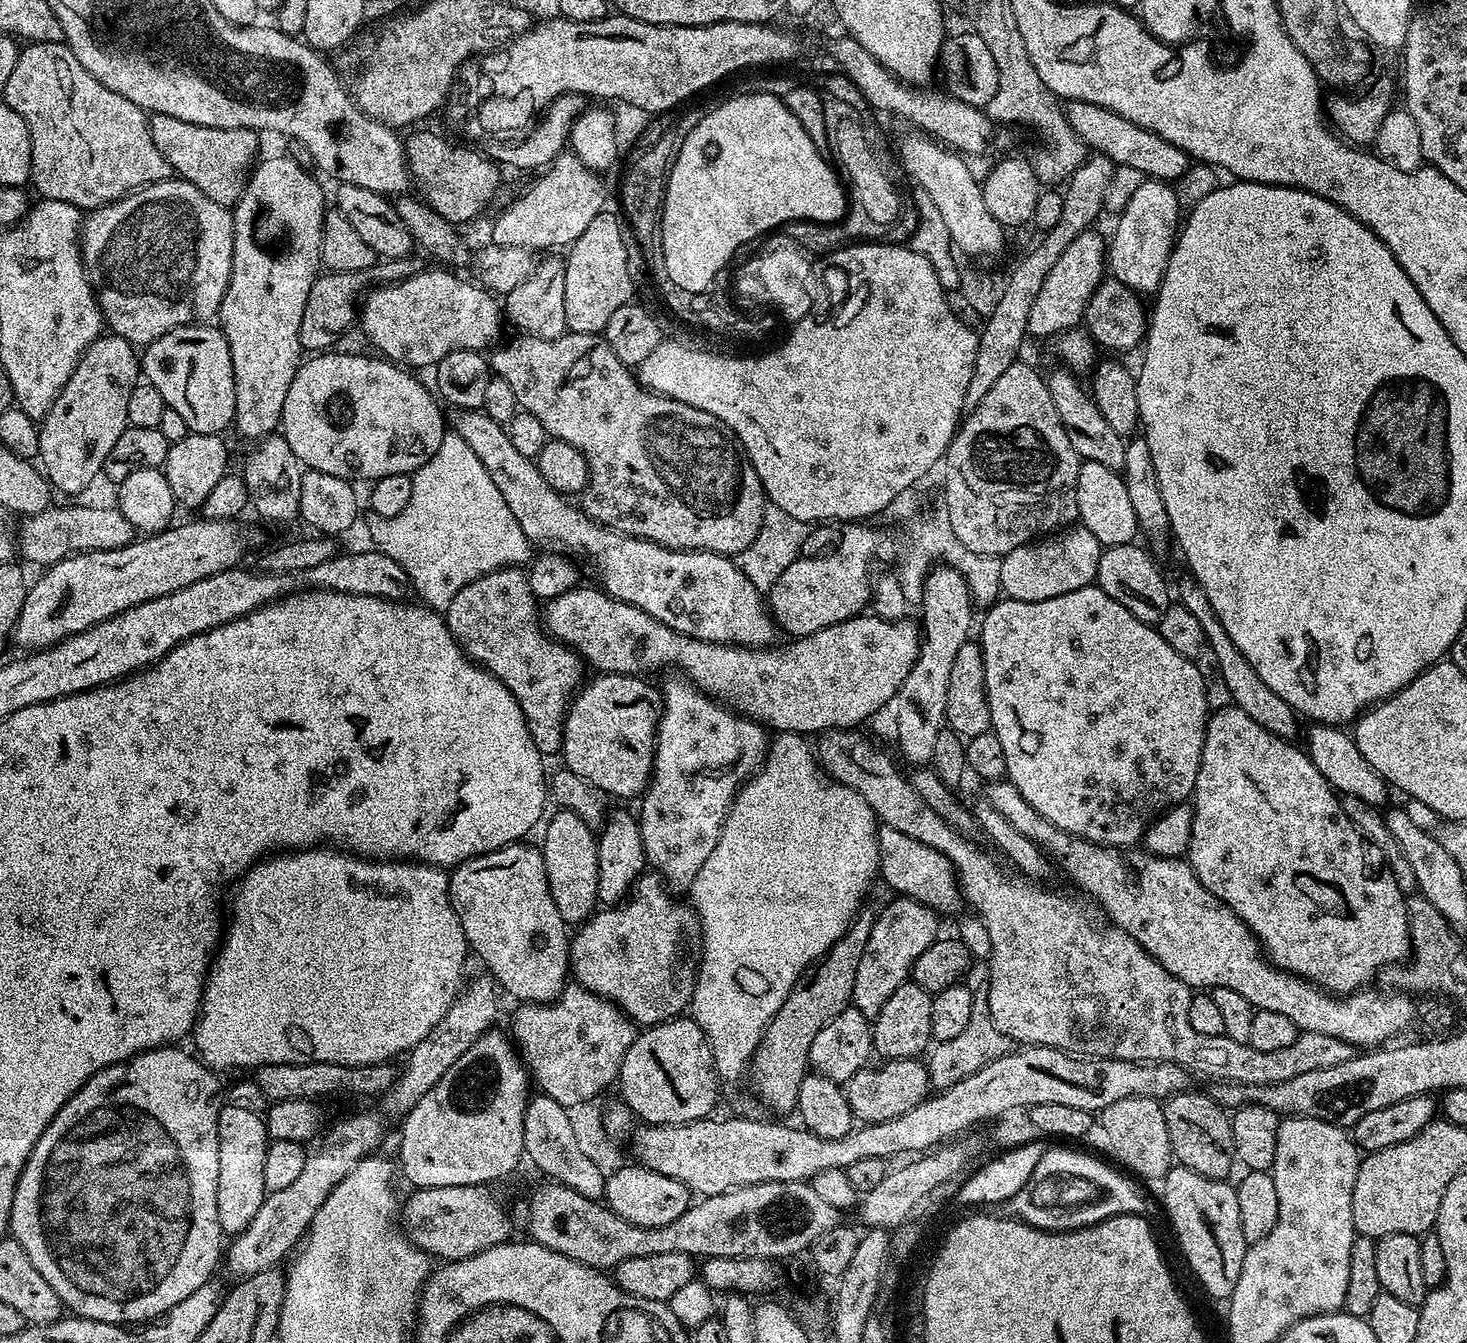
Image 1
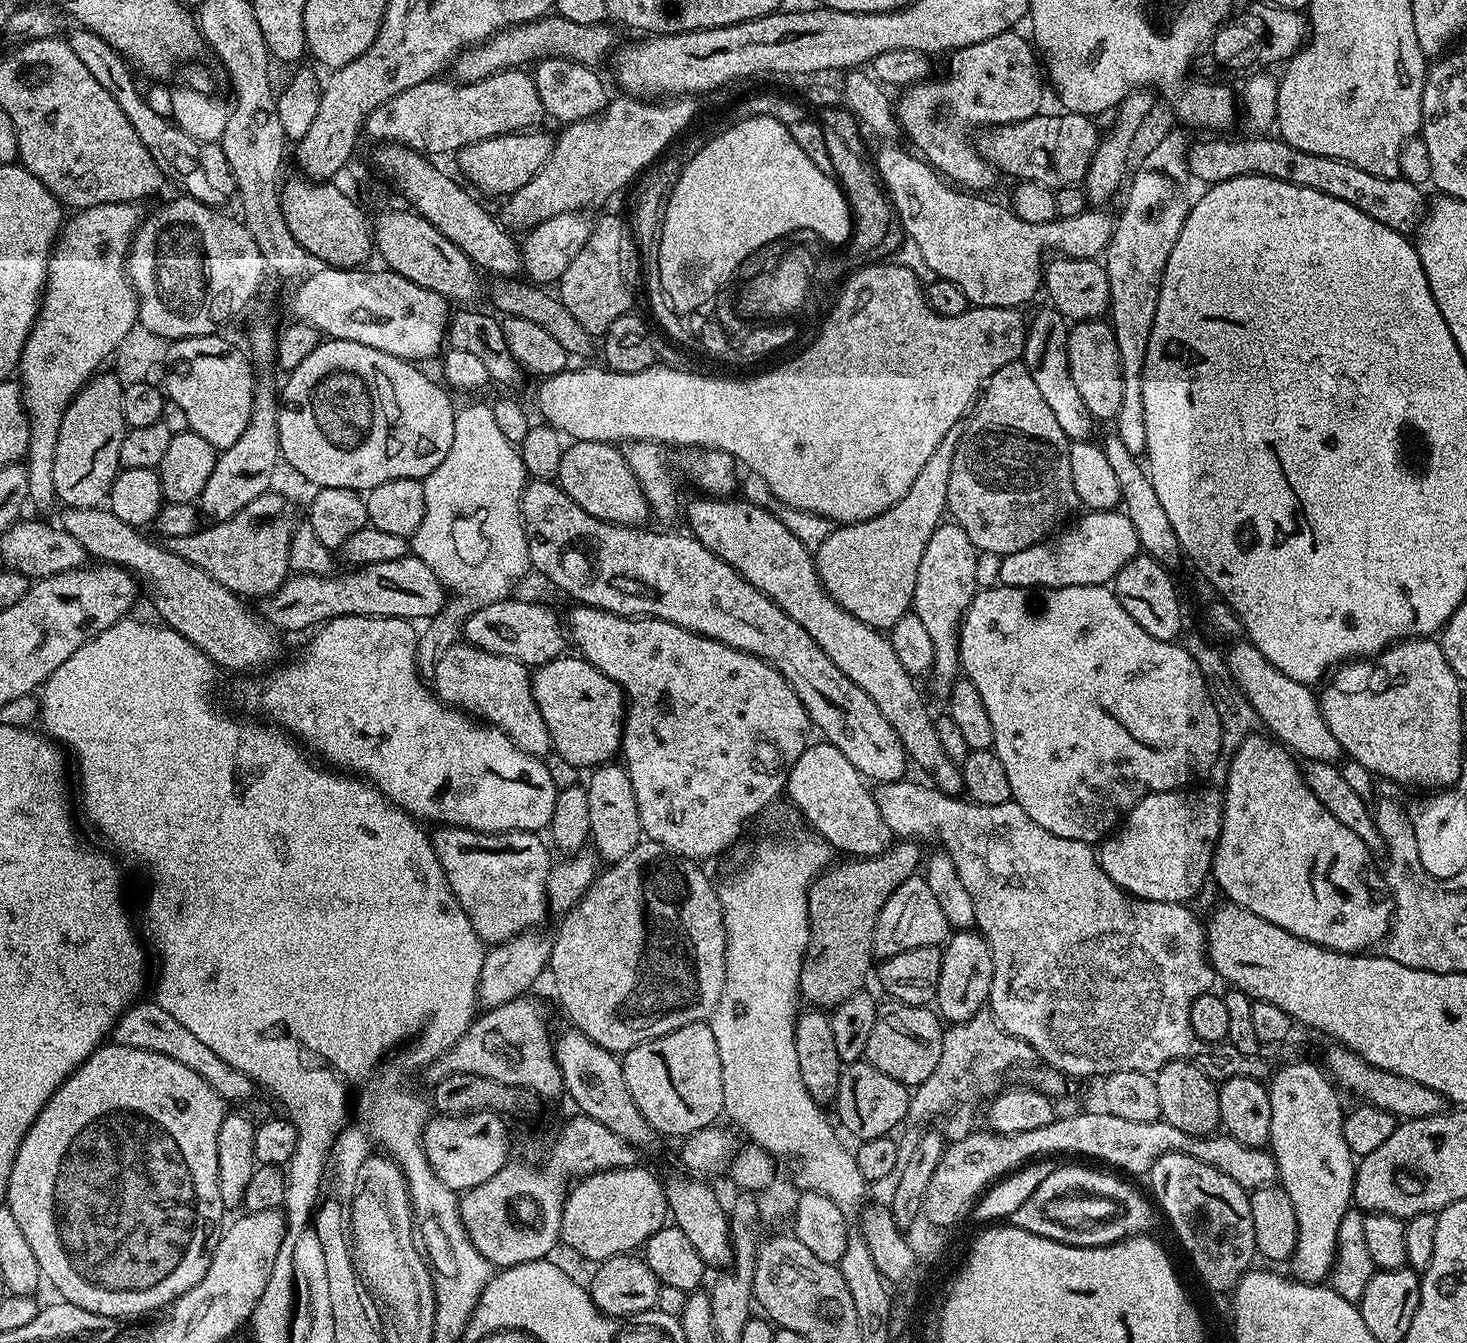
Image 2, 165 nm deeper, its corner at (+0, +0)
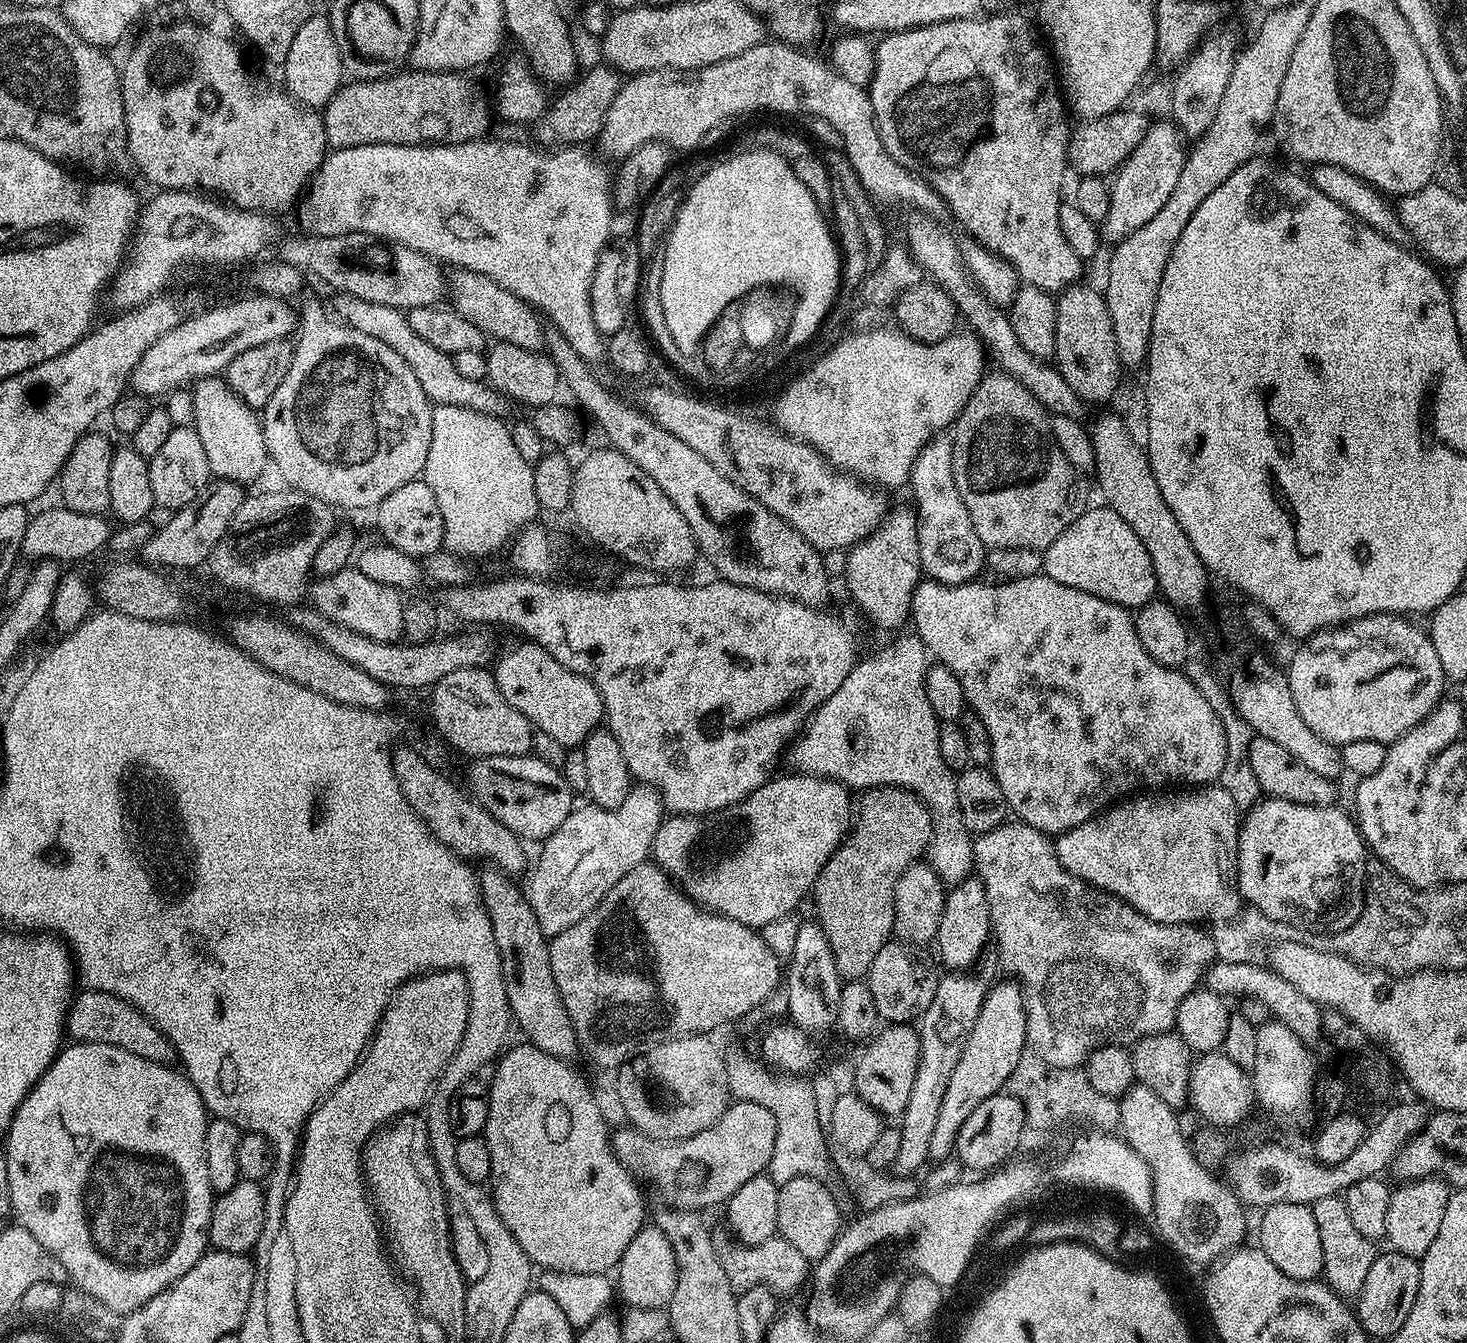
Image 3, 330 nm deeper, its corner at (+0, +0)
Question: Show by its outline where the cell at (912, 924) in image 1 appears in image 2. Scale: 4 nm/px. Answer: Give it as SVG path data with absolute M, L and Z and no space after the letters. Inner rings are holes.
M923 875L912 876L890 898L886 898L886 906L878 914L878 922L874 926L872 939L873 957L886 961L894 954L902 954L902 950L914 950L918 946L935 948L943 945L950 935L950 926L946 922L946 914L938 906L930 886Z

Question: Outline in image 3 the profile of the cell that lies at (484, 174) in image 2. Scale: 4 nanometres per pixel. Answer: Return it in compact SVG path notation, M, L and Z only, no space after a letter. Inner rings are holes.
M600 62L597 68L592 68L588 73L581 75L560 97L553 99L541 114L540 119L535 121L534 129L536 128L535 143L540 146L547 146L549 149L558 148L561 146L584 146L589 142L595 141L600 135L600 130L604 125L606 118L606 110L610 110L610 102L614 102L616 95L620 93L622 85L621 73L607 63Z

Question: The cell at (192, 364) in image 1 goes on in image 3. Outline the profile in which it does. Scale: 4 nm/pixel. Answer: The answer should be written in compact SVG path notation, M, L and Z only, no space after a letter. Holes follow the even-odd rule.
M219 375L195 381L191 393L194 398L194 427L198 438L202 438L212 476L248 486L270 464L268 448L264 445L264 426L257 409L242 402L242 398L230 390L227 379Z

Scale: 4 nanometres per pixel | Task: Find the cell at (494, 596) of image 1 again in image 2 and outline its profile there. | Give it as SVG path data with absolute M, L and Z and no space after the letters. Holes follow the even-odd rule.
M454 642L438 661L434 691L445 704L505 732L514 746L518 746L526 754L543 758L553 751L546 722L542 722L542 714L532 697L529 665L514 658L490 654L467 642Z

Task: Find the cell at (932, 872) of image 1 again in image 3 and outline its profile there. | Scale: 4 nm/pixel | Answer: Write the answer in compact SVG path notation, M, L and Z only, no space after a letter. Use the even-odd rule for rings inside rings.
M777 775L742 798L742 802L734 802L734 806L709 812L706 816L669 815L654 838L651 859L700 907L742 922L747 928L763 930L770 922L791 917L800 899L811 893L830 854L844 843L854 819L854 800L848 797L851 796L849 789L837 780L826 776L791 775Z

